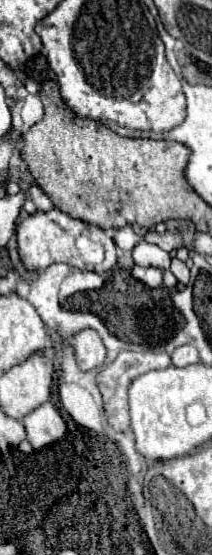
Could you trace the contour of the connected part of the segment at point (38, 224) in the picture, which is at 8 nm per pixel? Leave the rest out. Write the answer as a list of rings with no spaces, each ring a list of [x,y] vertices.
[[[56,207],[50,211],[36,211],[34,215],[20,219],[16,225],[16,241],[20,261],[30,273],[46,269],[52,263],[66,263],[80,271],[106,273],[116,265],[118,257],[116,245],[104,229],[90,225],[82,219],[74,219]]]

